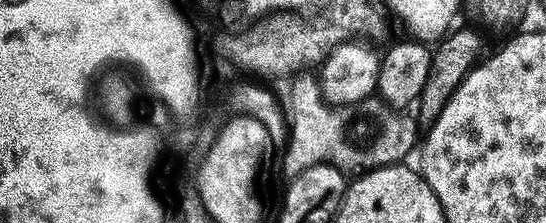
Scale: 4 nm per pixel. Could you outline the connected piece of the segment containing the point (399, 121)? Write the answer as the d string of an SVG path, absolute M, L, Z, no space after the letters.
M296 75L290 81L292 98L286 101L290 132L283 150L285 178L297 177L302 171L319 165L329 165L345 175L369 173L371 169L401 164L407 158L404 156L417 148L418 125L407 117L407 112L394 109L379 99L333 107L320 96L317 78L306 76Z

